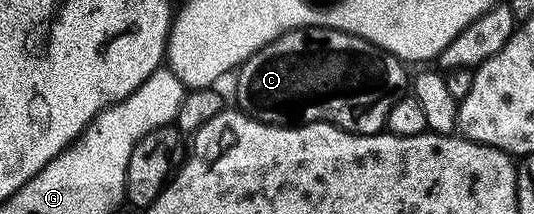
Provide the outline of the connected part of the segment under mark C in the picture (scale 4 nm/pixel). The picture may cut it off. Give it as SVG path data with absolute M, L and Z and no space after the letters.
M302 26L287 31L271 44L267 44L259 52L255 52L236 71L237 77L237 102L236 105L244 114L257 118L261 122L270 122L273 126L287 126L290 124L304 124L307 122L330 122L333 126L338 126L340 130L346 130L352 134L380 134L386 129L385 121L393 105L399 101L410 89L411 74L406 63L402 59L396 58L394 54L388 54L385 50L380 50L377 46L372 46L367 40L363 40L354 34L348 34L342 30L333 30L329 26Z

